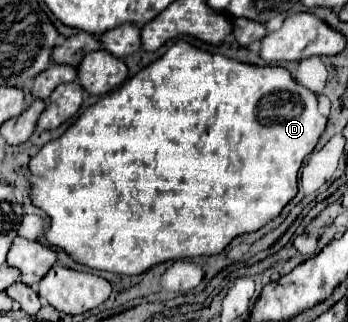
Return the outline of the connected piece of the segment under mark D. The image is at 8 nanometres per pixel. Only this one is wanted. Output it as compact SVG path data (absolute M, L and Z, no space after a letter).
M185 40L175 42L159 60L141 70L121 88L107 94L97 104L89 106L57 140L47 142L29 162L29 184L31 184L31 202L41 208L49 218L49 228L45 240L51 246L65 250L75 262L93 268L105 270L121 276L143 274L149 268L167 262L183 260L197 256L221 254L227 244L243 234L259 230L263 224L279 216L285 204L297 194L297 172L303 164L303 158L313 152L319 136L323 134L327 118L317 110L317 96L307 88L299 86L293 76L281 66L249 66L235 60L229 60L221 54L209 54L199 50Z

